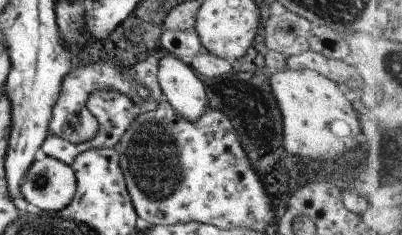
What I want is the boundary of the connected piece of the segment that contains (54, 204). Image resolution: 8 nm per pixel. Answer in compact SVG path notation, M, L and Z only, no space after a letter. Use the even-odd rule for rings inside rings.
M47 156L30 165L21 184L20 196L41 210L58 212L72 202L76 191L77 180L71 165Z

